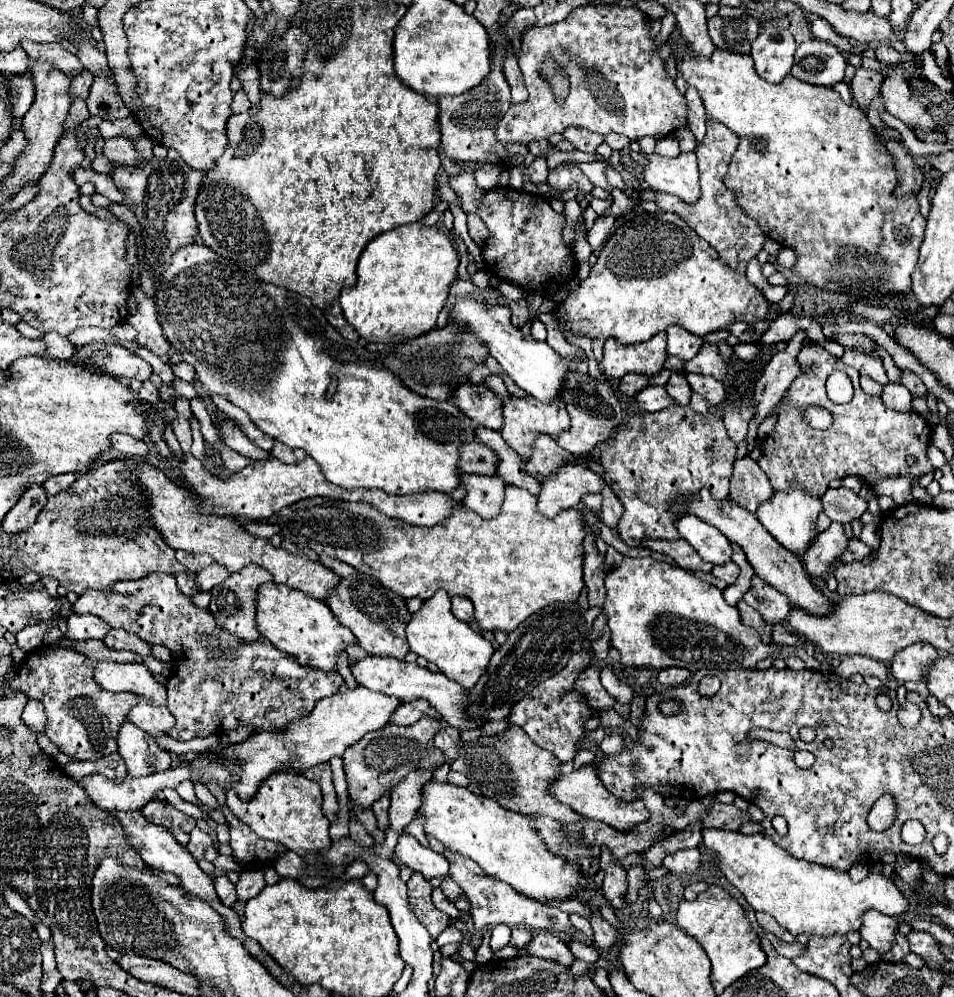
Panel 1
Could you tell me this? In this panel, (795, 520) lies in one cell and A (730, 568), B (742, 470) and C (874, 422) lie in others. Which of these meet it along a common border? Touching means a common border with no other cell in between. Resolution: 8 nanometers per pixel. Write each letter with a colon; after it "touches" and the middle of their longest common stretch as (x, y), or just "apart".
A: apart
B: touches (764, 501)
C: touches (802, 487)

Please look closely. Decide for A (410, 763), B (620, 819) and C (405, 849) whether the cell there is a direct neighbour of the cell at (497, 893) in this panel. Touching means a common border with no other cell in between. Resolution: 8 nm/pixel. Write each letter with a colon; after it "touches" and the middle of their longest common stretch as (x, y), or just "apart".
A: apart
B: apart
C: touches (447, 862)

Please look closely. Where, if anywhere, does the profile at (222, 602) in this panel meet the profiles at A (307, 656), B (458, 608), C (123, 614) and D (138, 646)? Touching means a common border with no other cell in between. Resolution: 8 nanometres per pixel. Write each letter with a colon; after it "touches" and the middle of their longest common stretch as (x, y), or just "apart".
A: touches (256, 606)
B: apart
C: touches (229, 630)
D: apart

